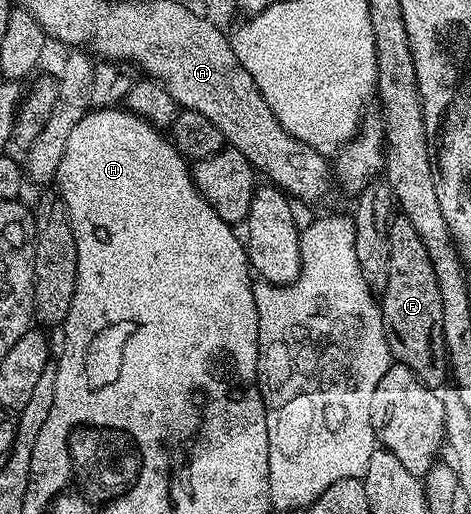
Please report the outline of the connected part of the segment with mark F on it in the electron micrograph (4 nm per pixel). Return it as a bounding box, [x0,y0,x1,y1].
[379,216,450,388]

